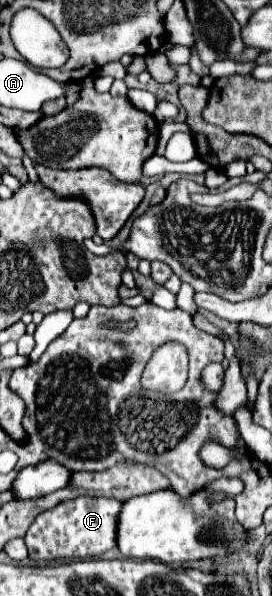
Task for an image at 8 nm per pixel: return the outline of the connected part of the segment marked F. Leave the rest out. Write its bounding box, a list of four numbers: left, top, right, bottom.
[24,496,120,562]

